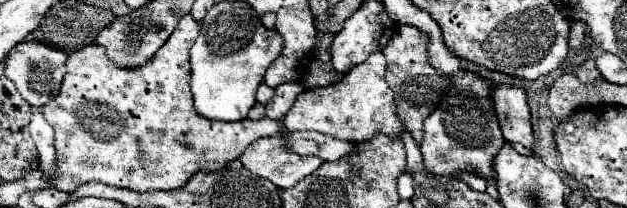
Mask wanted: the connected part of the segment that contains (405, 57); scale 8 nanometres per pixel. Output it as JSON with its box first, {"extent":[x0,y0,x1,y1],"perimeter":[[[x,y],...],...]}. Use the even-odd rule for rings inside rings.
{"extent":[382,25,456,145],"perimeter":[[[402,25],[396,29],[394,37],[382,51],[388,61],[386,81],[394,91],[398,119],[412,133],[416,145],[420,145],[420,141],[424,137],[422,121],[434,111],[434,107],[438,107],[438,103],[442,101],[442,95],[446,95],[446,91],[450,89],[450,83],[454,83],[454,79],[456,79],[456,75],[440,75],[440,71],[436,67],[430,67],[426,47],[428,47],[428,37],[422,35],[422,31],[418,31],[410,25]]]}

